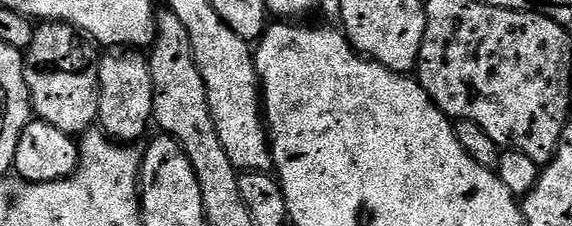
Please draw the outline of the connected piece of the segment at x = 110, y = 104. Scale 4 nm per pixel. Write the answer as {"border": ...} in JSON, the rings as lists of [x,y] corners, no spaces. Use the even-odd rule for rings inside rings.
{"border":[[[128,50],[123,54],[101,55],[98,82],[100,83],[100,97],[98,98],[99,131],[103,132],[108,139],[125,146],[132,146],[140,142],[136,140],[142,139],[148,124],[150,128],[153,123],[154,90],[152,89],[147,59],[136,50]]]}

